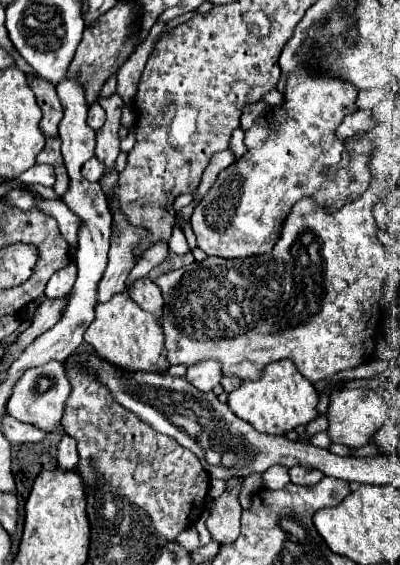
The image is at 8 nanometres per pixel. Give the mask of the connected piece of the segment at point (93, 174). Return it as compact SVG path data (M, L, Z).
M93 157L89 163L85 163L85 167L81 169L81 173L83 173L85 179L89 179L89 181L99 181L101 175L103 175L103 169L105 169L105 167L101 167L101 161L97 161L97 157Z

